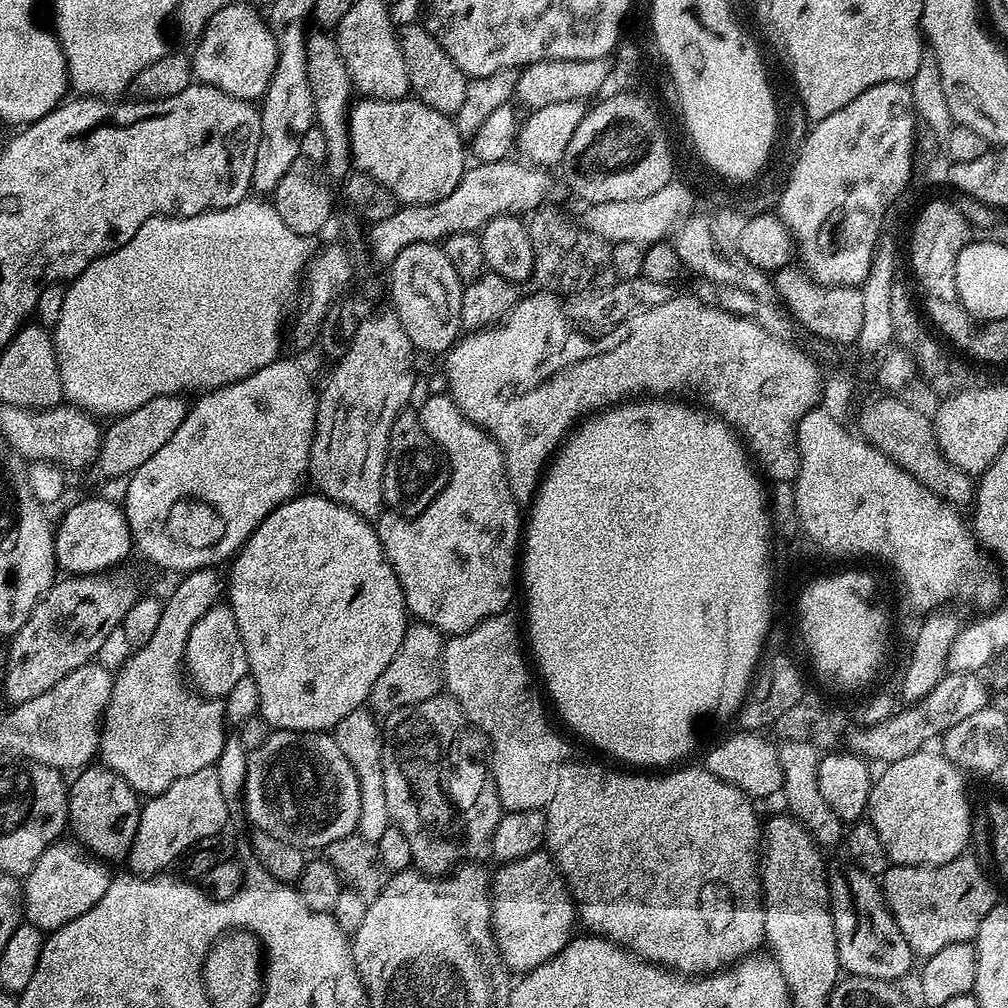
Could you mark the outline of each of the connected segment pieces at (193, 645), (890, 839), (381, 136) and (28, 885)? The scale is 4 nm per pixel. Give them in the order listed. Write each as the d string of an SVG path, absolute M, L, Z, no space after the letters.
M227 603L216 604L210 610L206 610L206 614L198 618L198 622L194 622L190 638L186 638L183 667L191 687L205 698L228 696L230 689L242 677L249 675L246 650L238 634L238 622L234 622L234 614Z
M921 750L910 754L906 758L896 760L893 764L887 765L883 770L884 773L875 777L872 785L872 793L870 794L870 802L866 813L867 823L874 826L874 830L878 830L878 838L882 838L882 846L886 846L886 854L892 864L945 864L951 860L957 860L959 856L965 855L968 839L972 836L972 808L968 805L968 792L964 789L965 773L957 768L955 764L951 764L948 759L939 751L928 752L929 750Z
M360 98L353 103L348 113L348 133L352 147L352 162L359 171L378 178L386 190L396 195L401 205L429 204L438 202L458 186L464 177L466 142L458 134L451 115L434 110L415 98L403 100L374 100Z
M64 838L52 844L42 858L34 862L34 870L30 870L22 880L27 923L47 934L66 926L66 922L74 922L78 914L86 914L86 910L90 910L90 906L94 906L94 902L106 894L106 886L110 886L112 876L108 868L105 861L85 854L81 845L71 839Z

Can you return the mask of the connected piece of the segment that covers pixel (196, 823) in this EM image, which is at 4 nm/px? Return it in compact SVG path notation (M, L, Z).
M215 767L197 770L195 774L186 774L186 778L178 778L174 786L170 786L162 794L151 797L141 807L138 834L126 857L127 871L134 876L155 876L171 869L179 860L182 850L186 850L186 846L194 846L194 842L202 838L210 838L223 833L224 823L228 820L228 812L230 812L230 805L222 798L222 786L218 782Z

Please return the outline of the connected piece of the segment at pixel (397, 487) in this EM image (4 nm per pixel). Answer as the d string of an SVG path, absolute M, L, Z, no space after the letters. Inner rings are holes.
M405 410L397 416L390 430L384 467L384 503L400 516L420 516L448 481L448 461L440 447L422 430L415 411Z

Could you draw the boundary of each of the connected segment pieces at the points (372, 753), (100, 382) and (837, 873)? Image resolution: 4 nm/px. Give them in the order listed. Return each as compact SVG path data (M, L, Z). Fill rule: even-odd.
M367 707L354 710L342 718L334 729L334 735L342 754L350 758L354 774L358 774L360 787L360 826L358 834L375 842L390 827L390 810L386 806L386 778L382 778L382 758L384 757L384 737L382 724Z
M249 198L238 202L229 208L219 208L217 212L203 212L197 216L152 216L146 222L142 222L142 226L138 226L138 234L134 234L134 238L130 238L130 242L126 242L126 246L118 246L118 250L114 250L110 254L106 254L102 258L98 258L94 262L90 262L90 266L86 266L86 270L82 270L82 274L76 277L75 287L80 287L80 296L76 296L76 292L72 286L65 287L65 300L62 301L62 318L56 323L54 329L54 343L56 346L56 361L58 362L58 370L62 378L62 390L64 391L64 400L69 405L82 408L85 412L97 417L115 418L124 416L128 412L138 410L138 406L142 406L142 402L150 402L150 398L158 398L159 396L178 396L181 394L189 394L188 392L199 393L201 390L211 390L221 388L227 384L237 384L242 378L246 378L250 374L254 374L254 370L262 370L262 366L270 366L270 362L281 359L280 352L280 331L284 328L284 311L288 308L288 303L292 300L292 295L298 292L302 284L302 277L305 275L309 260L314 255L313 241L307 236L296 234L294 230L290 230L290 226L286 226L286 222L282 222L282 218L278 214L275 204L264 198Z
M843 863L828 868L828 898L832 906L841 969L849 976L900 982L912 968L912 947L906 938L902 938L898 922L894 922L884 903L881 885L873 877L867 876L857 864Z

